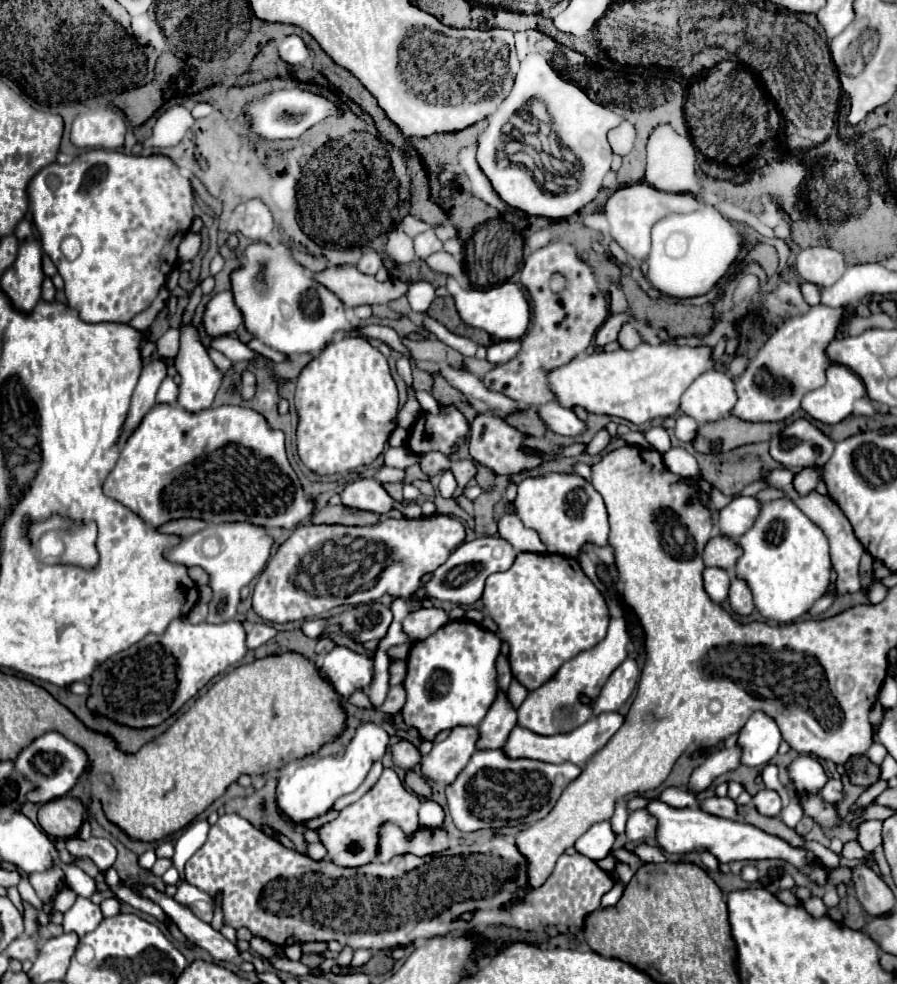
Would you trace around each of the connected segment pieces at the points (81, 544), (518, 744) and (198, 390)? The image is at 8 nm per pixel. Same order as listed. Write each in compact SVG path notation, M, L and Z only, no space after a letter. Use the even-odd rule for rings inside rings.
M53 515L47 521L29 523L29 517L25 517L25 537L31 543L37 543L39 533L45 533L49 529L57 529L65 541L65 553L61 555L63 565L77 565L81 569L95 569L99 561L99 553L95 547L97 541L97 525L93 521L89 523L75 523L69 521L69 517Z
M601 713L595 717L589 717L587 723L583 723L581 727L569 731L569 733L557 733L557 735L537 735L525 727L515 727L505 743L505 753L513 759L517 757L527 757L527 759L539 759L539 761L547 761L547 763L575 763L579 767L583 767L591 755L595 755L623 725L623 715L621 713Z
M181 323L181 347L179 347L179 353L175 355L175 369L179 371L181 375L181 395L179 395L179 405L185 407L187 411L201 411L201 409L207 409L211 407L213 399L215 399L215 393L219 391L221 387L221 371L215 367L215 363L209 359L201 339L199 339L199 331L193 323Z

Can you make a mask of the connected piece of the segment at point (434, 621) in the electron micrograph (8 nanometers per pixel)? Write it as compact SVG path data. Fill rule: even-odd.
M429 607L429 609L419 609L417 613L411 613L409 617L405 617L401 627L409 635L409 641L413 643L413 641L423 641L425 637L433 635L439 627L447 623L449 623L449 617L443 609Z

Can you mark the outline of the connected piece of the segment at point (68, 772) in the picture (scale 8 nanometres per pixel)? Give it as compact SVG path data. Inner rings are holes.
M51 731L37 737L29 747L25 747L19 753L19 757L15 759L15 769L21 771L27 779L31 779L37 787L37 791L29 793L29 801L47 803L47 801L67 795L77 785L79 777L89 771L89 755L85 753L85 749L71 743L61 733Z

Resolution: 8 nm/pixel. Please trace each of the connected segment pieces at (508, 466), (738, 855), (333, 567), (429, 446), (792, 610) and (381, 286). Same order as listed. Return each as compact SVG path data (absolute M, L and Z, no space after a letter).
M487 409L481 411L479 417L473 421L471 425L471 457L481 463L487 465L493 473L501 473L501 475L513 475L519 473L523 469L531 469L535 465L541 463L541 459L537 455L527 455L525 453L525 445L521 443L521 433L517 429L513 429L511 425L507 425L505 421L505 413L495 411L495 409Z
M649 801L645 805L651 817L657 819L657 831L655 839L659 847L667 853L691 853L691 851L709 851L715 855L721 863L731 861L759 861L759 859L781 859L797 867L799 873L803 873L811 883L827 885L829 871L823 863L817 863L813 853L809 853L803 847L793 847L781 837L769 835L755 825L743 823L743 821L729 821L723 817L713 817L709 813L703 813L699 809L675 809L661 801Z
M431 515L431 517L417 517L417 519L385 519L371 527L343 527L343 525L313 525L305 523L299 525L289 539L277 549L265 571L259 575L257 585L253 587L251 605L253 611L271 623L287 623L299 621L309 617L319 617L325 611L337 605L359 605L359 603L373 603L383 595L403 597L409 599L423 589L421 579L429 573L435 573L441 567L449 553L457 549L465 541L465 527L459 519L449 515Z
M443 407L439 415L423 413L411 429L409 449L417 455L425 455L429 451L449 455L465 441L467 431L469 423L455 407Z
M775 499L769 503L763 503L759 507L759 517L755 525L743 533L737 541L737 545L743 549L743 555L737 559L735 565L735 577L743 579L751 593L753 603L759 609L759 613L765 619L777 621L777 623L791 623L807 613L807 609L825 595L829 587L829 575L831 575L831 559L829 559L829 543L825 533L789 499Z
M333 265L319 273L313 273L313 279L333 291L345 307L387 303L391 299L399 299L407 293L407 283L387 279L379 283L371 275L359 273L353 265Z

